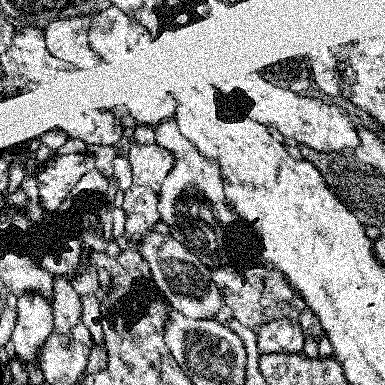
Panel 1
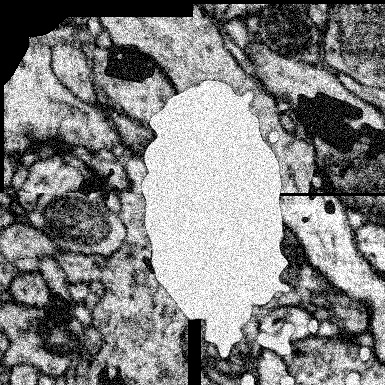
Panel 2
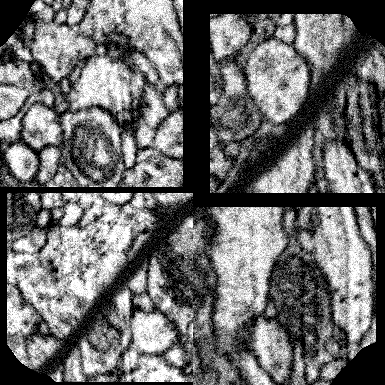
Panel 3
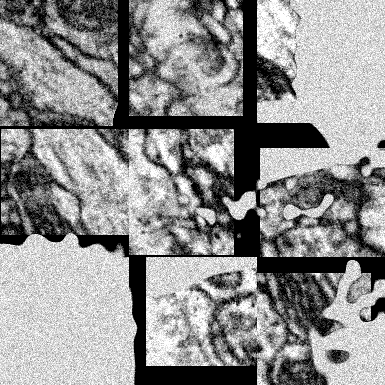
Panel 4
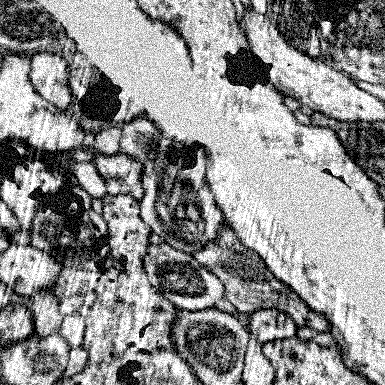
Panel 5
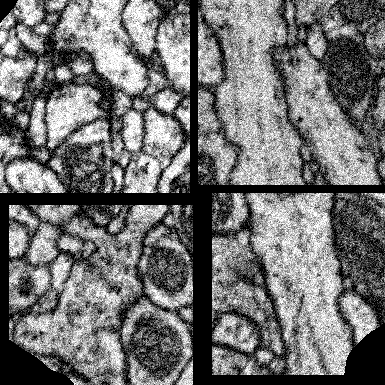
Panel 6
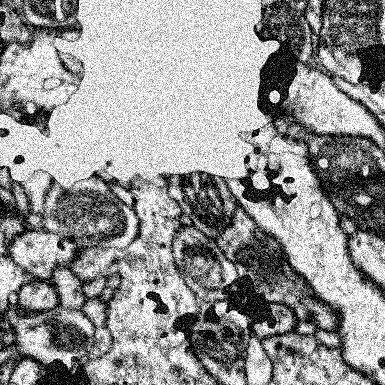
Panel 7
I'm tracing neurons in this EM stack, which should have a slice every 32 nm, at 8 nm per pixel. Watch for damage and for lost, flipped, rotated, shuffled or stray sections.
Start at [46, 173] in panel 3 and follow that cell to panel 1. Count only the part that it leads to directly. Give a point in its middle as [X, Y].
[67, 305]

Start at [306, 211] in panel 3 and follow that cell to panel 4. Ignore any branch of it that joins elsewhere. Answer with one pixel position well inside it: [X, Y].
[49, 82]

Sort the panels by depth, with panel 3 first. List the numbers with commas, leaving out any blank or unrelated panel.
3, 4, 2, 7, 5, 6, 1

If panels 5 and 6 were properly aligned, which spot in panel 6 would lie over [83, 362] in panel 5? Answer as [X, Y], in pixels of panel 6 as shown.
[53, 302]

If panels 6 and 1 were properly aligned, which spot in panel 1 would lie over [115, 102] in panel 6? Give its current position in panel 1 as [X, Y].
[98, 155]

